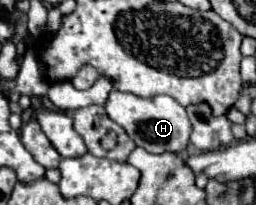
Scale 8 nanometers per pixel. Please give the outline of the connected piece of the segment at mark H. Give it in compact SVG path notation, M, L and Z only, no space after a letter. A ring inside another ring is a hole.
M112 91L106 101L106 113L112 121L122 125L126 133L134 139L134 143L150 153L164 153L164 151L184 151L190 143L192 125L186 115L186 109L168 95L154 95L154 97L138 97L134 93Z

